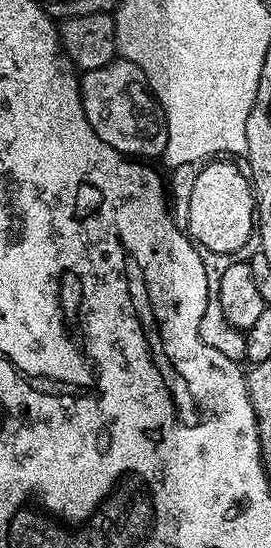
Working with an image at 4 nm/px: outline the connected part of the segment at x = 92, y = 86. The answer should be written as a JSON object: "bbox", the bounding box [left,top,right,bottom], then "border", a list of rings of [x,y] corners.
{"bbox":[79,58,167,158],"border":[[[116,58],[105,66],[97,66],[97,70],[83,72],[79,81],[79,93],[85,118],[89,118],[89,126],[93,126],[101,142],[132,158],[162,157],[167,141],[163,107],[147,85],[145,74],[133,62]]]}

